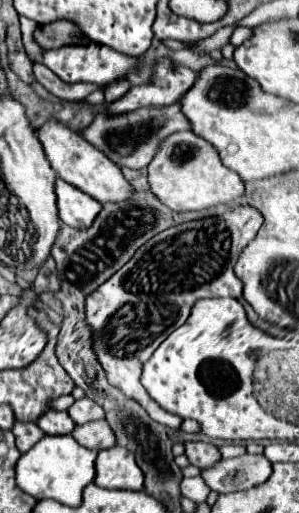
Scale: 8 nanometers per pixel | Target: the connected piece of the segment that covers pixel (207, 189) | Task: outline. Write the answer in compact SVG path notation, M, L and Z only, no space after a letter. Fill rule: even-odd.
M175 132L161 142L159 152L149 164L151 192L173 212L193 212L211 206L227 204L245 194L245 184L235 170L229 170L217 150L201 136L189 132Z

